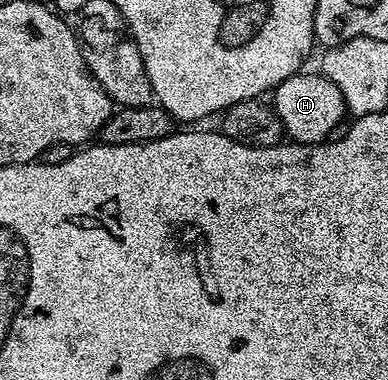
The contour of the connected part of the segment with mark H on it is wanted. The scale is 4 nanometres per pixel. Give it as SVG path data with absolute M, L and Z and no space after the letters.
M320 72L292 73L283 83L279 83L271 93L273 110L279 115L286 134L298 145L320 145L338 132L337 124L347 117L345 100L339 95L339 87L331 83Z

